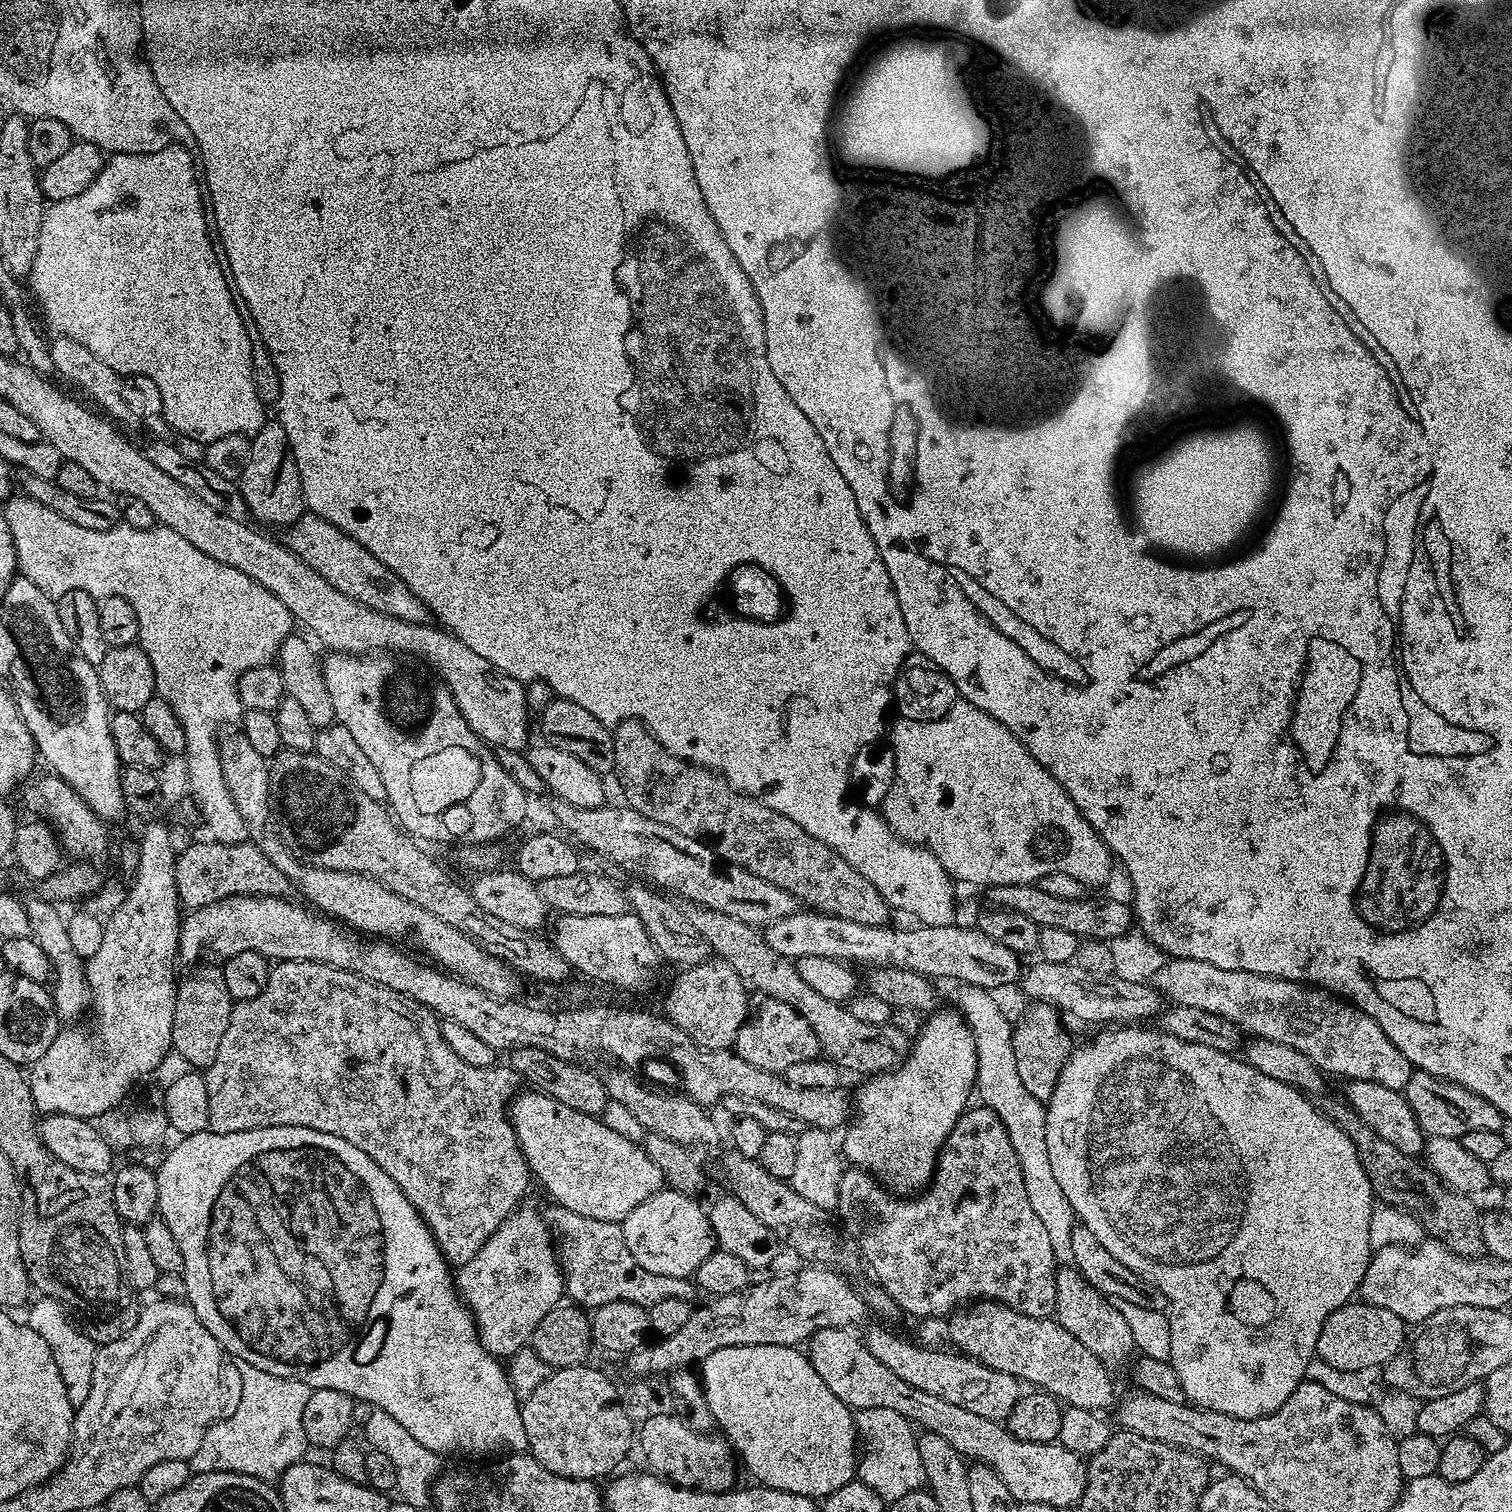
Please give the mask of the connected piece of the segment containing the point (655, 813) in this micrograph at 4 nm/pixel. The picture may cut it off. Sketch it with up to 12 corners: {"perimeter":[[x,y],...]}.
{"perimeter":[[615,725],[627,807],[794,894],[889,923],[846,858],[719,772]]}

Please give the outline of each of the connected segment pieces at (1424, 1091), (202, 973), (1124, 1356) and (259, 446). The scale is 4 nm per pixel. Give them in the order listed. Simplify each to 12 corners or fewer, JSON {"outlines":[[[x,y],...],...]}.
{"outlines":[[[1429,1072],[1402,1090],[1428,1136],[1501,1131],[1486,1098]],[[223,969],[177,985],[172,1049],[207,1069],[230,1024]],[[1075,1266],[1056,1269],[1054,1319],[1109,1366],[1133,1321]],[[279,422],[251,437],[238,481],[261,525],[287,526],[306,505]]]}

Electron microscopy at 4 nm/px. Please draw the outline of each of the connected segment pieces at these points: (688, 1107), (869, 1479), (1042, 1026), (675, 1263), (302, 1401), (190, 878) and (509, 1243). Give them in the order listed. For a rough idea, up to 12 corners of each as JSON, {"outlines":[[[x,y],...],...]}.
{"outlines":[[[623,1066],[602,1076],[609,1097],[645,1132],[685,1146],[715,1142],[707,1111],[651,1092]],[[898,1410],[855,1413],[858,1479],[891,1502],[924,1484]],[[1032,1002],[1012,1030],[1014,1062],[1048,1101],[1074,1043],[1052,1004]],[[655,1192],[622,1222],[650,1274],[691,1277],[714,1251],[699,1199]],[[236,1360],[240,1401],[193,1473],[279,1481],[309,1451],[306,1382]],[[193,842],[176,857],[181,905],[287,897],[259,843]],[[517,1207],[454,1272],[480,1340],[512,1356],[565,1295],[554,1233]]]}

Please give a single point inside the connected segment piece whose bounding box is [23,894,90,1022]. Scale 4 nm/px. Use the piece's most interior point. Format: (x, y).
(68, 977)

